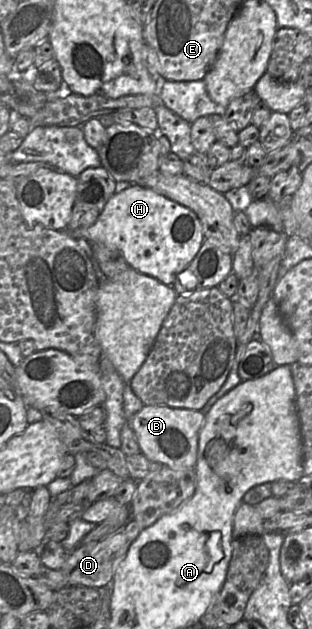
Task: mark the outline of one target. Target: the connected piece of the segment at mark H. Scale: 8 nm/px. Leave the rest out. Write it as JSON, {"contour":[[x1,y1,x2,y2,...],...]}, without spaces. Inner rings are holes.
{"contour":[[137,184,119,186,96,222,87,229,79,229,79,234,91,243,119,250,129,267,168,286,172,286,176,274,187,267,205,241,195,212]]}

